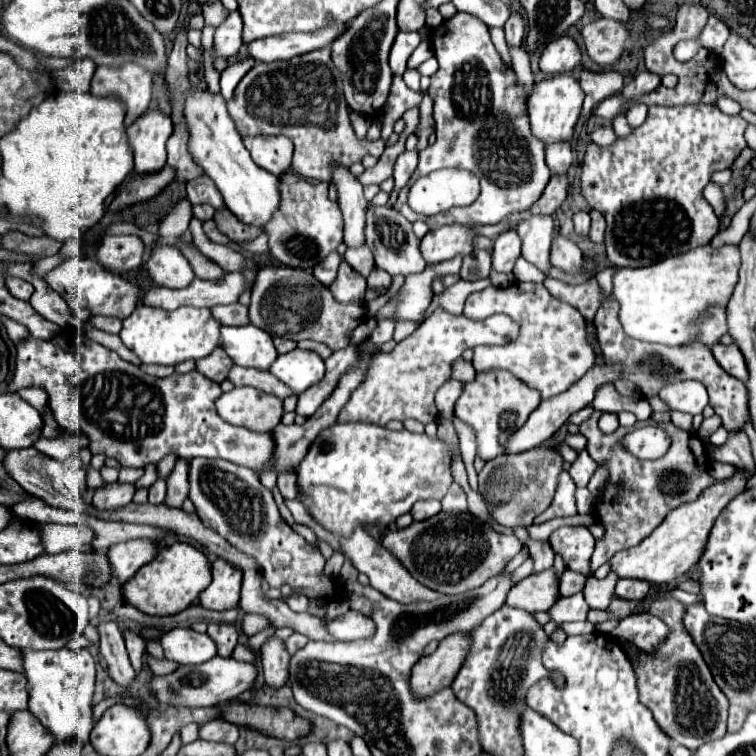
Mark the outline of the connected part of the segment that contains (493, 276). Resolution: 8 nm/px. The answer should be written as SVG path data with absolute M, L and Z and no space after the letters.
M493 268L489 272L489 280L491 280L493 286L509 286L509 284L515 282L515 278L513 278L511 272L509 274L497 274L497 270L493 270Z

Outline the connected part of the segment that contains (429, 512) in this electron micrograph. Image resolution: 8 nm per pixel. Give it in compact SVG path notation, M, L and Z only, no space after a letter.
M421 500L411 508L411 516L415 522L421 522L425 518L435 516L437 512L441 512L441 502L439 500Z

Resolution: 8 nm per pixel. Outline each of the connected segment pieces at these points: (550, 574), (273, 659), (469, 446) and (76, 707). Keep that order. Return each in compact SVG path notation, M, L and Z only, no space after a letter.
M543 570L543 572L533 572L531 576L523 578L519 584L511 588L507 594L507 606L511 608L521 608L527 612L547 612L559 598L557 590L557 578L555 570Z
M269 638L261 648L261 662L263 662L263 674L265 684L269 688L283 688L289 680L289 652L285 650L281 640Z
M455 415L452 417L452 423L459 438L459 447L464 464L466 466L469 485L478 490L478 474L474 468L474 459L477 454L476 438L473 429Z
M21 650L23 674L29 686L29 710L41 720L41 724L55 734L55 742L81 738L89 748L89 734L93 728L91 698L95 688L95 660L87 650Z

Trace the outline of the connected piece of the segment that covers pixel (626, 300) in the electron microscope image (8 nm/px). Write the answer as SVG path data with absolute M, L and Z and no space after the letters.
M697 246L647 268L619 268L613 278L613 298L621 304L619 320L627 336L643 342L681 346L693 338L693 326L707 308L725 306L739 280L739 246Z

